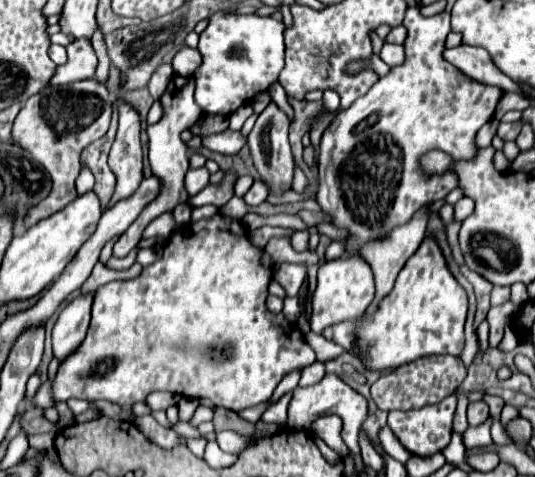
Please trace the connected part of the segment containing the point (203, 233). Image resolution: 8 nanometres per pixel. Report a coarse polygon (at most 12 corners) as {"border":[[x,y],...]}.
{"border":[[221,210],[97,290],[33,404],[243,410],[315,362]]}

